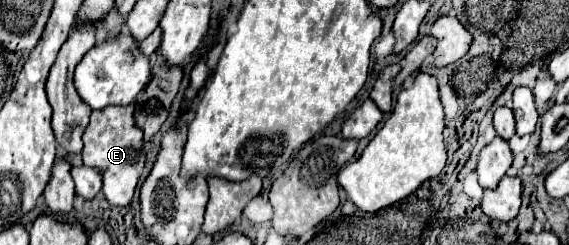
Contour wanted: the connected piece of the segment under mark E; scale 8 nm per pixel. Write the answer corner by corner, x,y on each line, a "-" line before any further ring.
133,103
125,107
105,107
91,113
91,121
83,133
83,163
97,167
103,175
103,193
113,207
129,207
145,167
143,133
133,121

